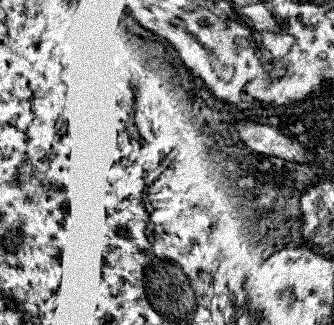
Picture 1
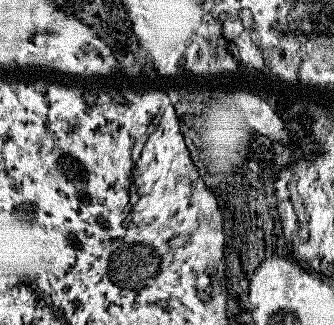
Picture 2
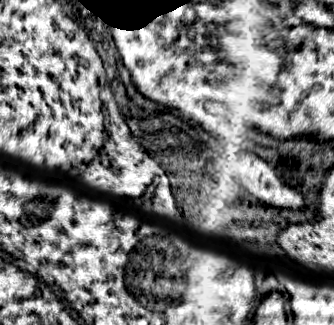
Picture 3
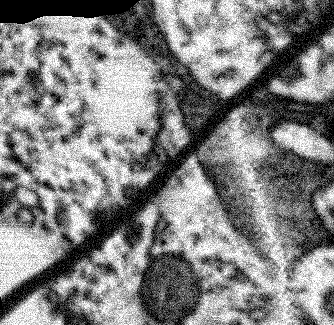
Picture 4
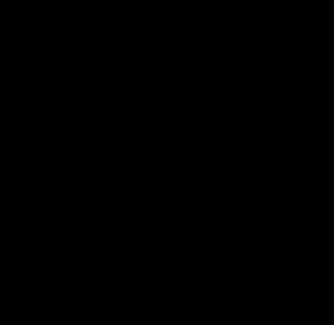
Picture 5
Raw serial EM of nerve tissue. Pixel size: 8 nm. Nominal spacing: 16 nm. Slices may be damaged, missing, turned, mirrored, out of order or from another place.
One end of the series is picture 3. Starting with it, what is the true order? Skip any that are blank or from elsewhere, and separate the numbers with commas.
3, 4, 1, 2

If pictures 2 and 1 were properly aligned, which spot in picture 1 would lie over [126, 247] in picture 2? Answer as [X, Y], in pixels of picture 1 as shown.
[160, 264]

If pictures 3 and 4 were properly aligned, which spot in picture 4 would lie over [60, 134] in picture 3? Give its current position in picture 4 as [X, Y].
[112, 134]

